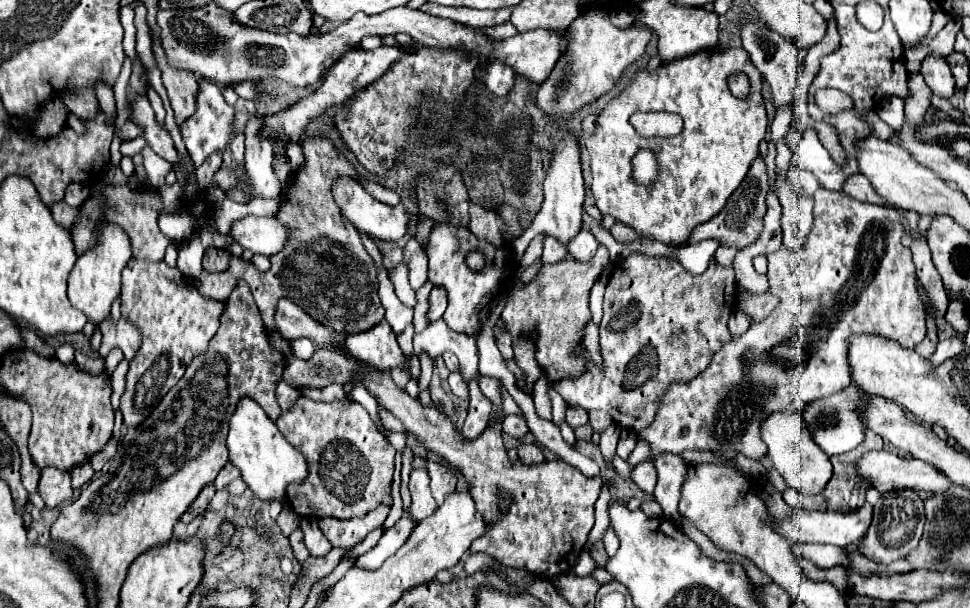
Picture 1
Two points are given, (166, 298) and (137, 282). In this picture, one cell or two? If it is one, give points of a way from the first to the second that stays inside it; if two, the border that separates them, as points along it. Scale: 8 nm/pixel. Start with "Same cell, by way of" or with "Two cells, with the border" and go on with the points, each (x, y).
Same cell, by way of (148, 293)

